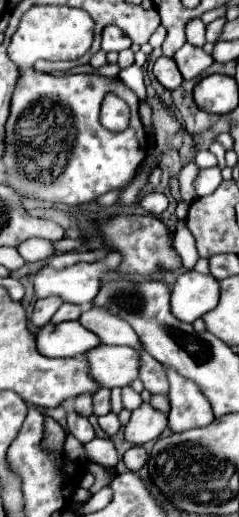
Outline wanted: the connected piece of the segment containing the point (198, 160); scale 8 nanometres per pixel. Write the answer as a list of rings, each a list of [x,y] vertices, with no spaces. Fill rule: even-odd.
[[[199,150],[195,156],[195,164],[199,168],[213,168],[213,166],[217,166],[217,158],[209,150]]]

